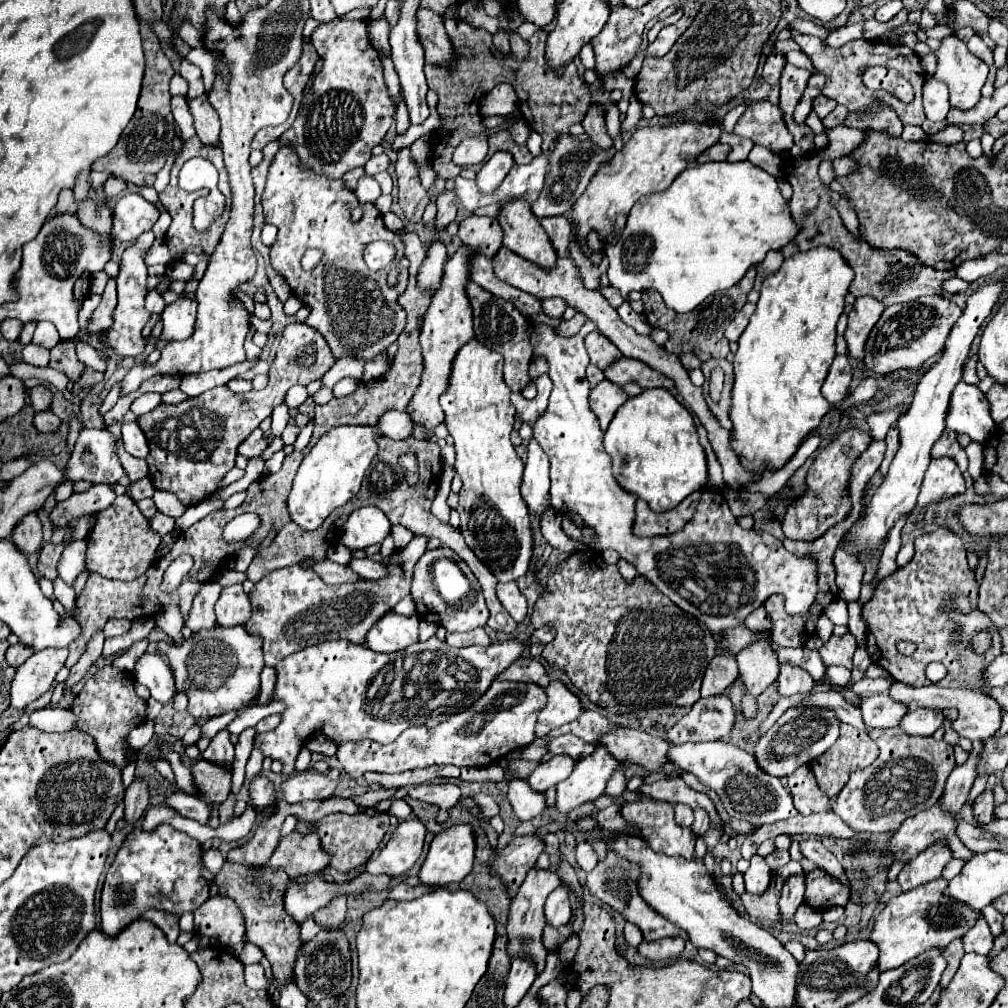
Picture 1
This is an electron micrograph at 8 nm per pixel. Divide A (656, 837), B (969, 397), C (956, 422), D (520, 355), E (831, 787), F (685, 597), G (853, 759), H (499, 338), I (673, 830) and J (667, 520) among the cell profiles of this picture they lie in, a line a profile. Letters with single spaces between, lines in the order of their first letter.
A I
B C
D H
E G
F
J

